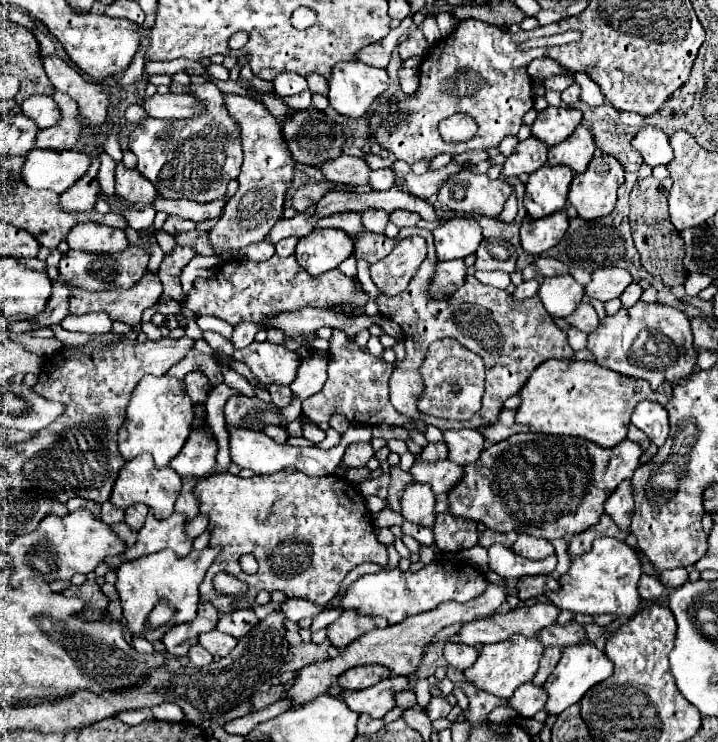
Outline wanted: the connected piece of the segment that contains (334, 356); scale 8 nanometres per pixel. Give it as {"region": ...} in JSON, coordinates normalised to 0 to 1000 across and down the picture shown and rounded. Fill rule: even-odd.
{"region":[[[465,445],[460,458],[460,482],[457,482],[457,512],[451,523],[421,542],[421,558],[435,569],[457,569],[465,558],[479,561],[485,569],[513,571],[513,574],[563,574],[571,569],[568,561],[560,561],[540,539],[540,512],[549,493],[538,491],[532,482],[513,477],[510,469],[499,469],[487,456]]]}

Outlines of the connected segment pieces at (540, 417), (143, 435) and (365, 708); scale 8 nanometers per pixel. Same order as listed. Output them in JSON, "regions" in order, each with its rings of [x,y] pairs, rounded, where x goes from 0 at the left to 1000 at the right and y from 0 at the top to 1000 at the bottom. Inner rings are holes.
{"regions":[[[[760,485],[755,488],[724,526],[724,547],[719,569],[749,585],[805,588],[838,604],[864,598],[872,590],[880,553],[891,539],[914,539],[922,547],[933,542],[936,523],[908,526],[900,512],[866,507],[827,488],[805,485]]],[[[201,507],[187,526],[187,534],[175,553],[175,566],[164,582],[167,612],[175,620],[184,620],[206,609],[212,612],[217,631],[228,631],[253,606],[265,585],[267,563],[267,542],[259,531],[253,512],[237,507]]],[[[563,911],[532,916],[524,925],[507,927],[507,930],[479,930],[474,933],[474,943],[482,946],[482,951],[499,962],[515,962],[518,968],[532,968],[540,957],[549,954],[549,933],[563,930],[568,925],[568,916]]]]}

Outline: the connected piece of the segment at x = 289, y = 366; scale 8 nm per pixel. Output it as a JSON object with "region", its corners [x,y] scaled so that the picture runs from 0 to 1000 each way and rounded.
{"region":[[[354,461],[345,469],[326,472],[326,482],[337,485],[368,520],[404,518],[418,493],[412,474],[379,461]]]}

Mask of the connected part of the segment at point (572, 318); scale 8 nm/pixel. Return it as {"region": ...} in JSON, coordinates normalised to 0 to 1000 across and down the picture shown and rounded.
{"region":[[[813,402],[811,407],[808,407],[808,412],[788,429],[797,439],[802,439],[802,442],[808,442],[811,447],[816,447],[816,450],[822,450],[822,447],[827,447],[830,442],[833,442],[833,426],[830,426],[830,418],[827,418],[827,412]]]}

